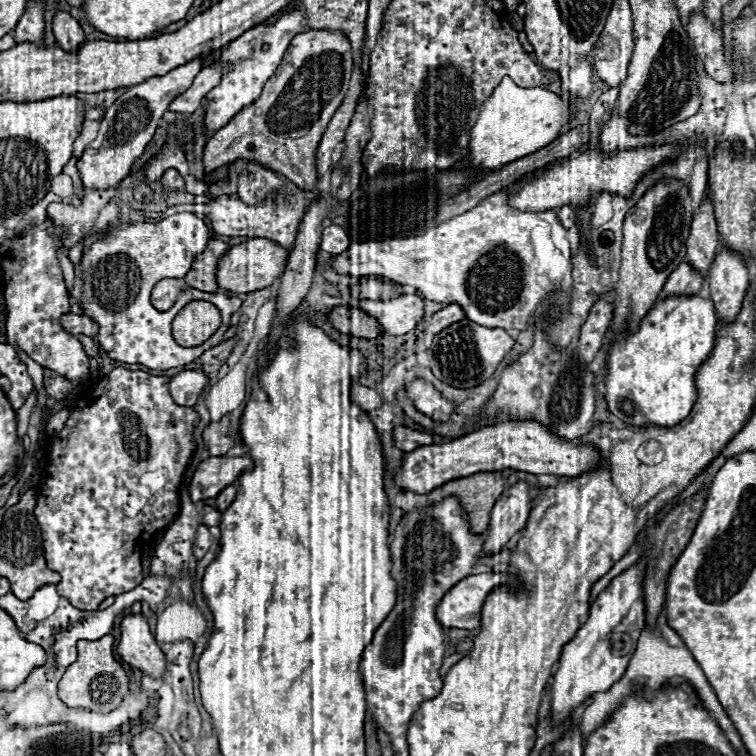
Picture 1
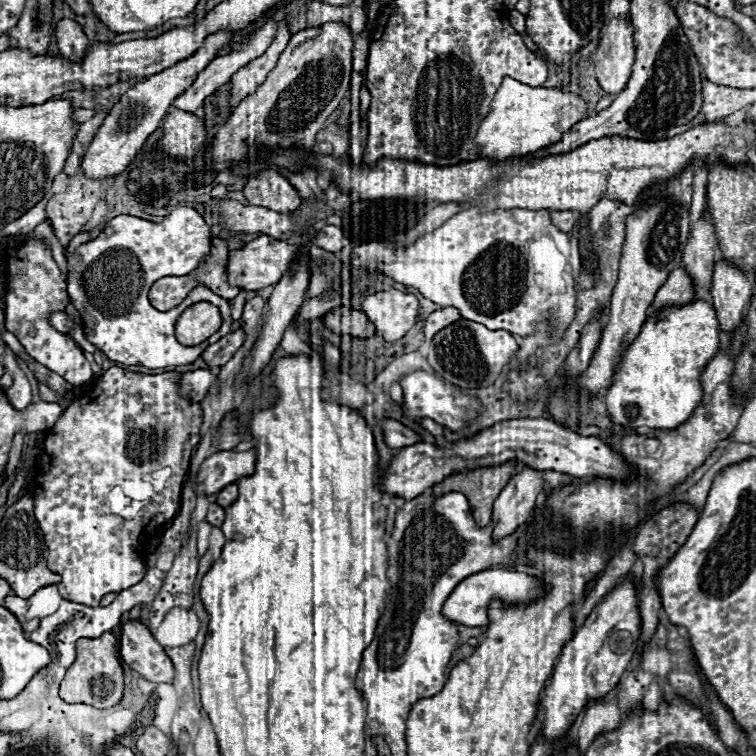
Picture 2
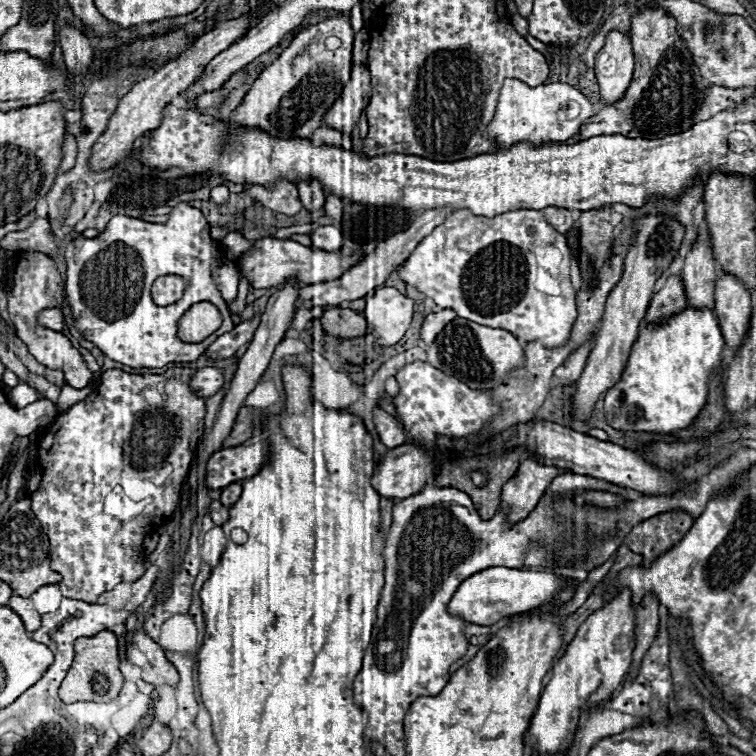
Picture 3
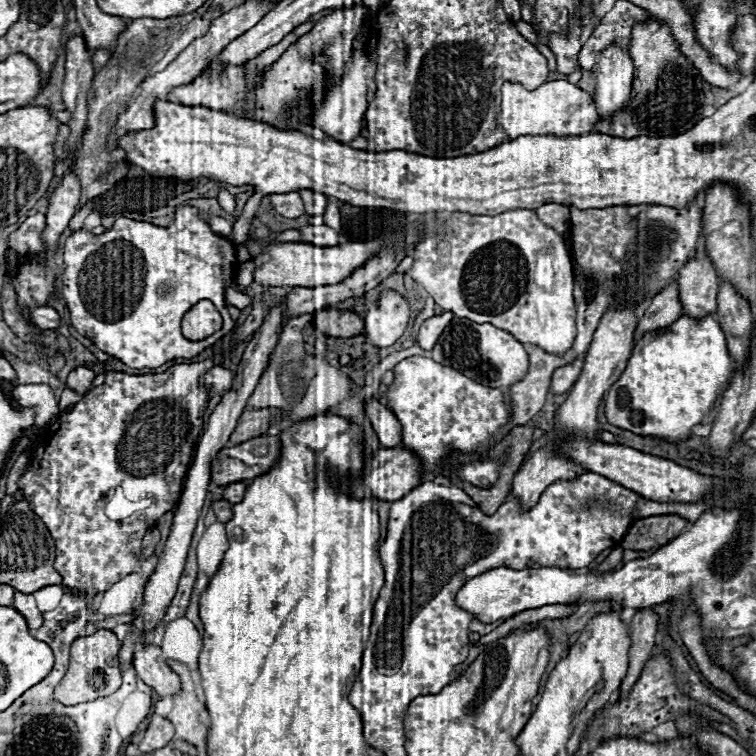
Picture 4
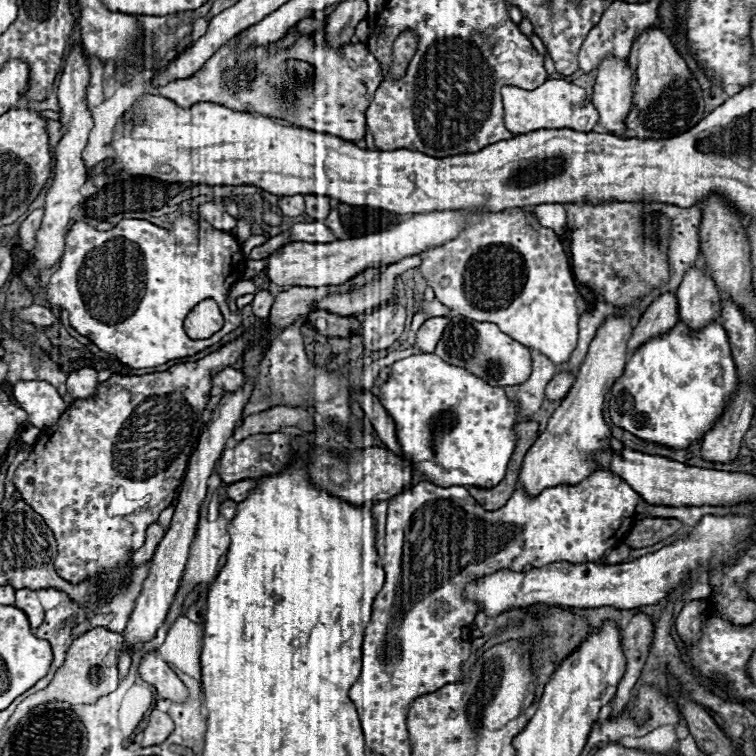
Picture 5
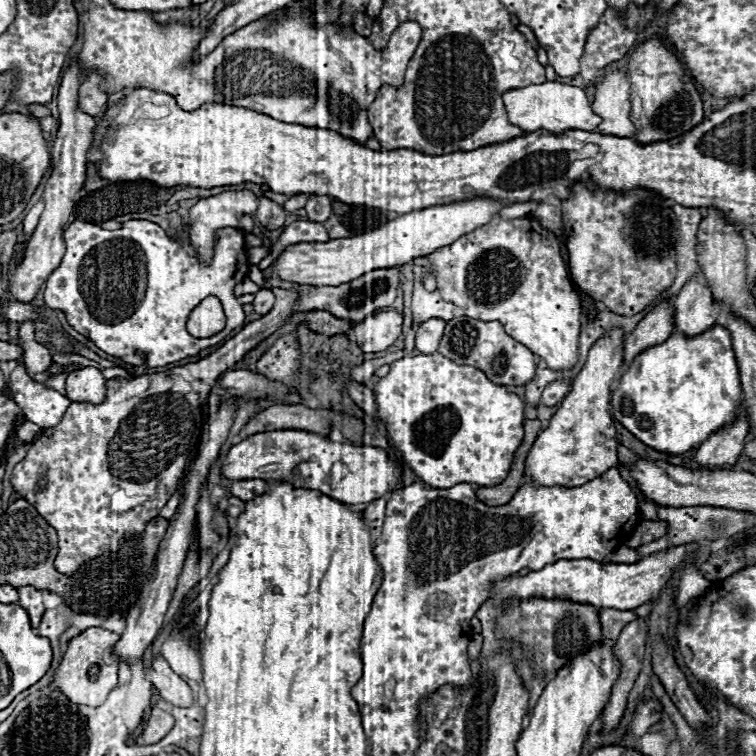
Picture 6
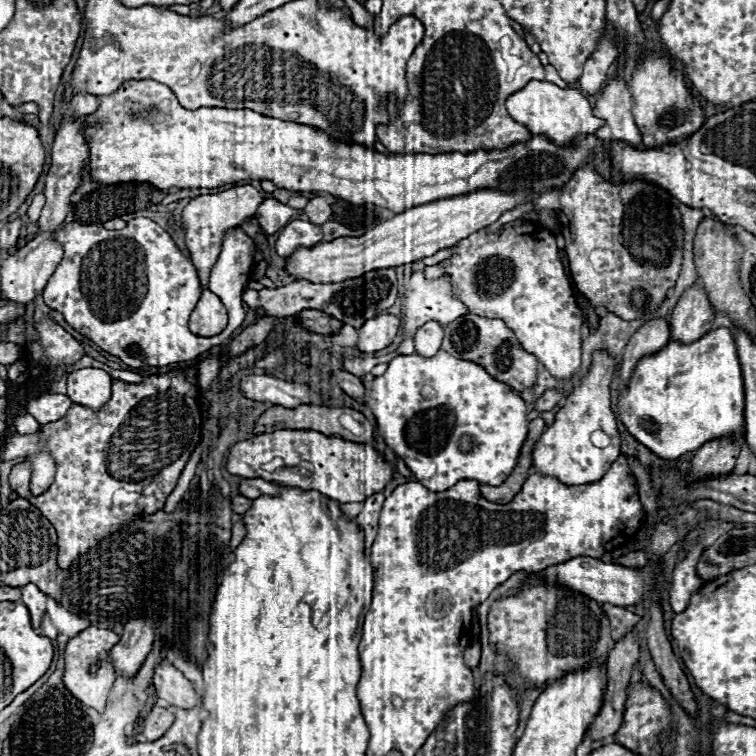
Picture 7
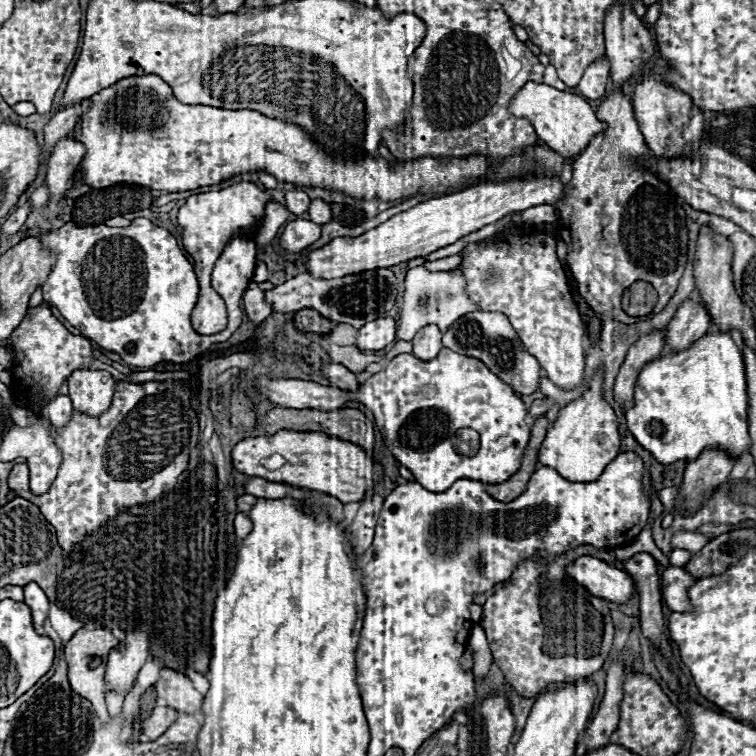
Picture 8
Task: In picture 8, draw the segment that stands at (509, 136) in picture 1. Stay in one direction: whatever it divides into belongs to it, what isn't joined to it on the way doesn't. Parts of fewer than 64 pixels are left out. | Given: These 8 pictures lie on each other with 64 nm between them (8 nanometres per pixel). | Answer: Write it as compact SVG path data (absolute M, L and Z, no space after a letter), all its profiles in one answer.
M528 82L512 100L510 104L512 114L516 114L518 118L528 118L538 134L538 138L554 152L558 152L562 158L576 158L586 146L588 142L598 136L600 132L604 132L604 122L600 122L594 114L594 110L590 108L590 104L576 96L576 94L568 94L568 92L560 92L552 86L546 84L534 84Z

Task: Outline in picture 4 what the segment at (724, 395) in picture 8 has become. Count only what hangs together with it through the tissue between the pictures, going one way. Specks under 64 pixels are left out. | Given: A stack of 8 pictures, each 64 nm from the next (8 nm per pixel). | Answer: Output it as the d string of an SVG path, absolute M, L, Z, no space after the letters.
M680 316L668 330L648 332L642 340L636 342L624 374L608 390L606 418L612 426L630 430L640 436L656 436L674 444L684 442L692 436L692 428L702 424L702 420L714 408L716 400L728 388L732 374L734 364L726 348L726 338L714 316L706 316L704 320Z

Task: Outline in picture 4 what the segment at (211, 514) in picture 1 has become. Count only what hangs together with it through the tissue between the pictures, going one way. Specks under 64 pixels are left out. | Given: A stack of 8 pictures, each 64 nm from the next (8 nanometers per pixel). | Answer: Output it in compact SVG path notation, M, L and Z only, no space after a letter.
M220 500L220 502L214 502L214 512L216 512L216 518L220 522L228 522L232 518L232 504L226 502L226 500Z

